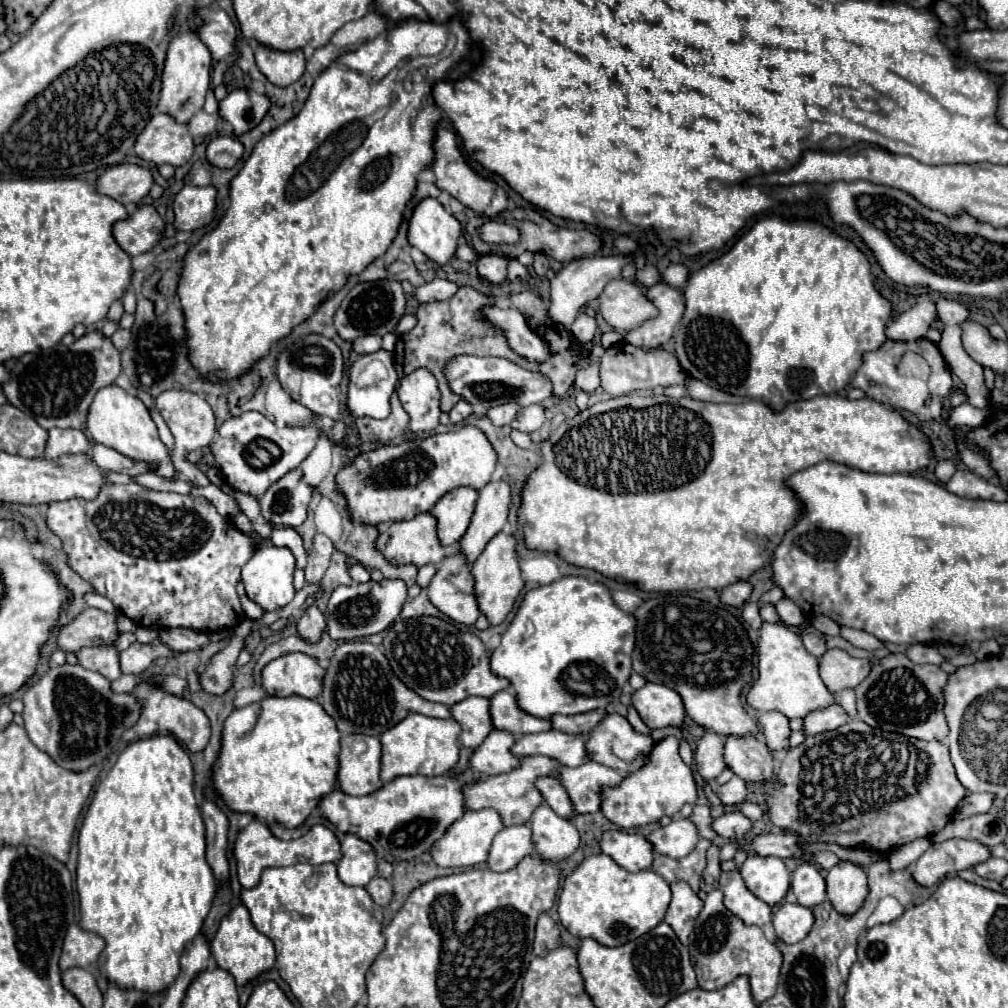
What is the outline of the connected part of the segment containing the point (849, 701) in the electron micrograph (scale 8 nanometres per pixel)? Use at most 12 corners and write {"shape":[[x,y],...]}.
{"shape":[[853,690],[837,694],[837,702],[843,706],[851,720],[857,718]]}

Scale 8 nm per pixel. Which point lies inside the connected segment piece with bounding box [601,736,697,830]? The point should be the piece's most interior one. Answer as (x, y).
(664, 783)

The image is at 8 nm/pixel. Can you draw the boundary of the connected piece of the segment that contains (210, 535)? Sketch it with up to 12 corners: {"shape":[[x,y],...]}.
{"shape":[[205,498],[51,502],[69,566],[141,626],[217,632],[253,542]]}

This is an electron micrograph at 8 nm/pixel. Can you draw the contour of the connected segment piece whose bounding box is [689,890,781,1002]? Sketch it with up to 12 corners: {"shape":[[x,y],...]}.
{"shape":[[713,890],[689,936],[699,988],[775,994],[781,952]]}

